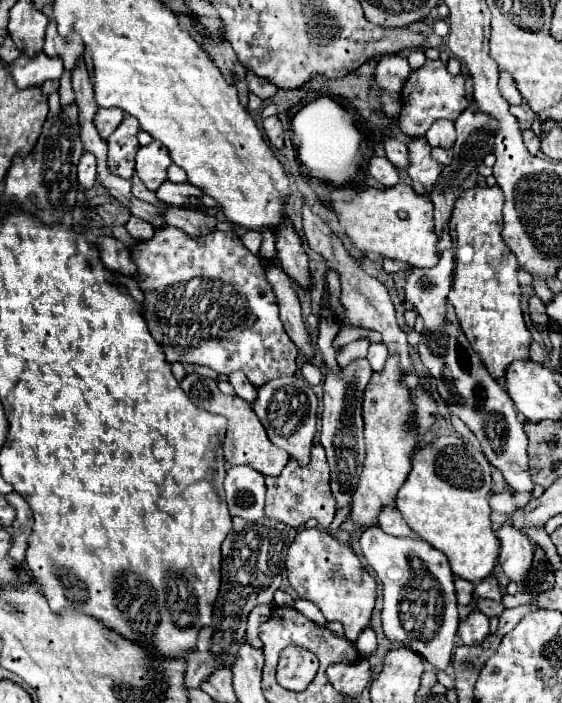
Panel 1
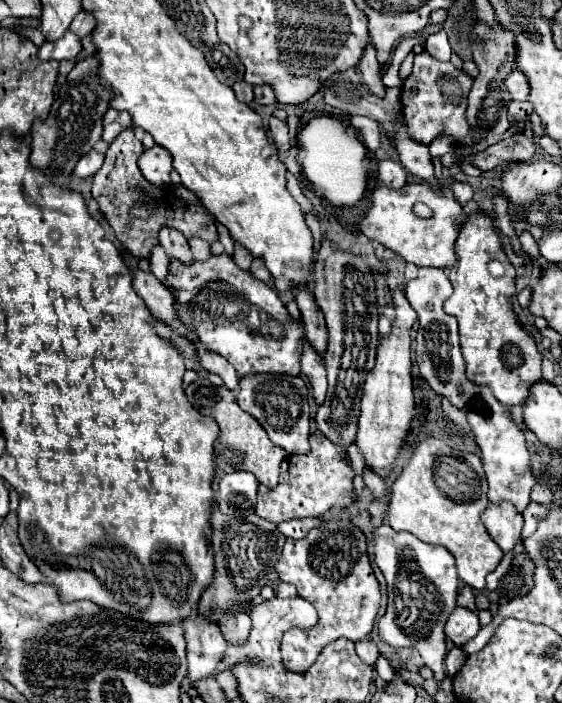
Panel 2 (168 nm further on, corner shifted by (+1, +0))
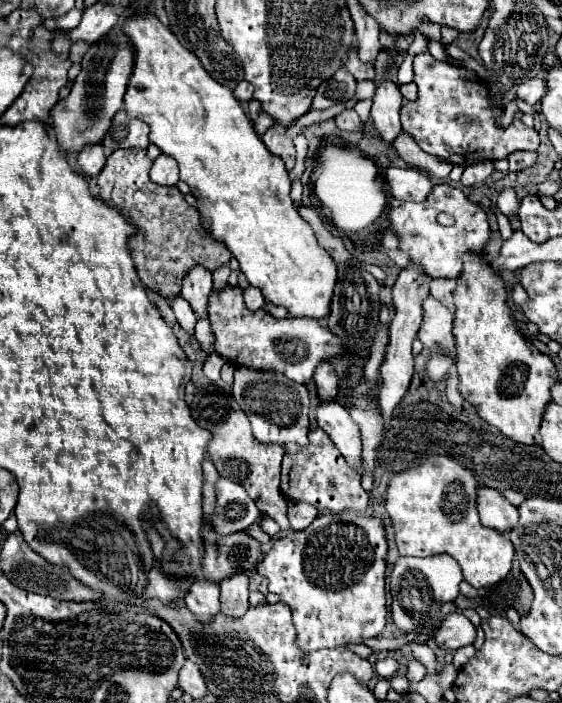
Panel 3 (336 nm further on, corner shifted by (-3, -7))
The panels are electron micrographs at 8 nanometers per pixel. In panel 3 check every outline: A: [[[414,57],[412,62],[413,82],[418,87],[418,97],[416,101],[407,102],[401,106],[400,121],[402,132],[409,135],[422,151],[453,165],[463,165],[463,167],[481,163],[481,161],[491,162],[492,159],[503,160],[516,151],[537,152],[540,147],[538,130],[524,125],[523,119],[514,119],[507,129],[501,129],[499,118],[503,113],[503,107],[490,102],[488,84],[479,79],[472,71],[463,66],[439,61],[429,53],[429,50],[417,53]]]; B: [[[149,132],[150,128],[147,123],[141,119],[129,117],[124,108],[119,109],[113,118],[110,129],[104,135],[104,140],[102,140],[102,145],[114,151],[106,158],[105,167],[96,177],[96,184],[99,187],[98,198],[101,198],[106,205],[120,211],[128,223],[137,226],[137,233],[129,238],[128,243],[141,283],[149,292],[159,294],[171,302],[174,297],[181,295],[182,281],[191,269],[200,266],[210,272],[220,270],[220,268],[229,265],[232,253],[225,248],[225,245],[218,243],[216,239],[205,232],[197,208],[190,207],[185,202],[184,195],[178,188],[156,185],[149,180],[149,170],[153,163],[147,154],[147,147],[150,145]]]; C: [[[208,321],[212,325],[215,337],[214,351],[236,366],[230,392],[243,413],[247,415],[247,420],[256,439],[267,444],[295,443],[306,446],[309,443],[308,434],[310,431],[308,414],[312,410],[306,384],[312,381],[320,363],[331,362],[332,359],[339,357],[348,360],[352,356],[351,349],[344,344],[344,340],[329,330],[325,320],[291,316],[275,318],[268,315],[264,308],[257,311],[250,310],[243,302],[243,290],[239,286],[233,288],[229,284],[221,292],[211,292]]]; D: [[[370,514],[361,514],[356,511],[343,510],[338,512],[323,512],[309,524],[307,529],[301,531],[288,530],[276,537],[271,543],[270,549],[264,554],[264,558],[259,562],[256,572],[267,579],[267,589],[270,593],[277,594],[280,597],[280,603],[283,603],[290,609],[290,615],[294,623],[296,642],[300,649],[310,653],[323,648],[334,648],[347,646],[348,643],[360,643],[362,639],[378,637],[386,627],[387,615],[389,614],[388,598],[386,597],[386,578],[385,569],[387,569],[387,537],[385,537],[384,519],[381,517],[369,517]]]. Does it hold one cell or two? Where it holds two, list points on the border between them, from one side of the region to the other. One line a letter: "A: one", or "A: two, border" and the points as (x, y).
A: one
B: two, border (114, 150), (116, 148), (130, 147), (139, 147), (146, 150)
C: two, border (236, 366), (271, 369), (295, 382), (305, 384)
D: one

